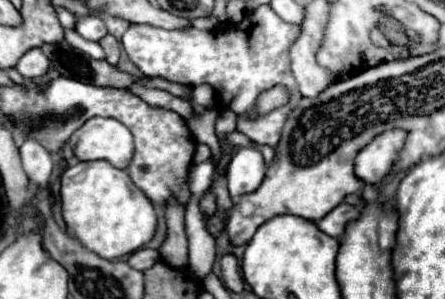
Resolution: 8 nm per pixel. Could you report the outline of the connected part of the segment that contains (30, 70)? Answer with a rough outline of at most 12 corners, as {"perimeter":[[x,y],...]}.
{"perimeter":[[40,48],[26,52],[16,70],[22,78],[44,76],[50,60]]}

